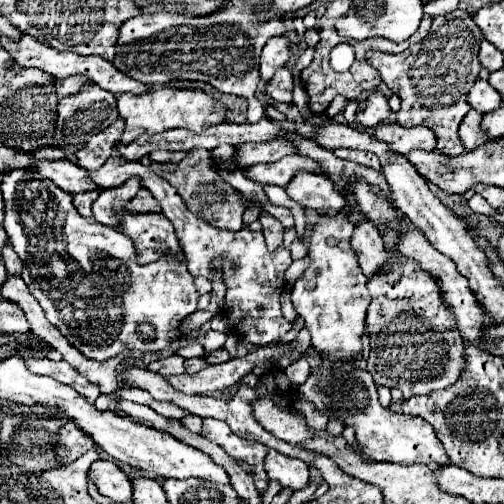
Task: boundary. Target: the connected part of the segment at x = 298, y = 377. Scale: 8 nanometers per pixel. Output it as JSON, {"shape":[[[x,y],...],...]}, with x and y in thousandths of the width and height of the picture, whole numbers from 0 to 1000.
{"shape":[[[595,710],[595,714],[587,714],[587,718],[579,718],[571,730],[567,730],[567,742],[571,746],[579,746],[575,754],[579,754],[579,762],[583,766],[591,766],[591,762],[599,762],[599,754],[607,754],[607,746],[615,742],[615,722],[611,722],[611,710]]]}

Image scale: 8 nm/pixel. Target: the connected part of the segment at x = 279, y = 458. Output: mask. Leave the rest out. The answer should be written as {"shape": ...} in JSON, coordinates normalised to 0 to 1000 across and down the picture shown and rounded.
{"shape":[[[532,893],[528,913],[524,913],[524,933],[536,952],[556,956],[560,968],[579,968],[595,972],[611,960],[611,933],[607,921],[591,909],[571,909],[548,893]]]}

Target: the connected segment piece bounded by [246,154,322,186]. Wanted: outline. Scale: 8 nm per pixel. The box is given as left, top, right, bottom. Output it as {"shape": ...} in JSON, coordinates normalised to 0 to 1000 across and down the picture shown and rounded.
{"shape":[[[579,306],[579,310],[563,310],[552,321],[536,321],[536,325],[508,325],[500,333],[492,333],[488,349],[512,365],[548,365],[548,369],[571,369],[571,361],[587,349],[591,337],[607,337],[607,341],[623,341],[635,345],[635,325],[611,310],[595,310],[595,306]]]}

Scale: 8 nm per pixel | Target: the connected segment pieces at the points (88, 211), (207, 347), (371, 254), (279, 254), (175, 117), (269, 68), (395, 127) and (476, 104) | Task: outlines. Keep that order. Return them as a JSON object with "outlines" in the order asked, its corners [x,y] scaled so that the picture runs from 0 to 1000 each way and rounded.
{"outlines":[[[[179,377],[179,381],[163,381],[163,385],[147,385],[147,409],[151,417],[167,429],[167,433],[179,433],[183,429],[183,401],[194,393],[194,381],[190,377]]],[[[415,655],[405,669],[405,694],[417,700],[444,685],[444,673],[450,671],[448,661]]],[[[714,440],[706,448],[698,484],[710,500],[710,520],[726,552],[738,552],[742,544],[750,544],[750,536],[774,524],[774,504],[762,488],[762,476],[734,440]]],[[[230,298],[206,321],[206,329],[175,341],[175,353],[183,361],[190,361],[198,373],[238,369],[238,365],[246,365],[246,357],[254,357],[262,349],[282,353],[282,369],[302,381],[302,389],[321,409],[321,425],[345,444],[361,500],[373,516],[377,544],[421,552],[421,544],[425,544],[421,516],[437,516],[437,524],[440,524],[437,540],[440,540],[440,556],[448,563],[448,591],[444,591],[448,627],[452,627],[464,659],[484,679],[496,679],[504,687],[528,687],[528,683],[556,675],[560,667],[567,667],[567,659],[575,659],[583,651],[583,643],[563,635],[563,627],[556,619],[563,536],[575,528],[575,516],[579,516],[575,496],[567,488],[552,488],[548,496],[536,500],[528,492],[520,460],[500,460],[488,452],[480,452],[472,460],[456,460],[456,456],[437,456],[437,452],[409,444],[401,433],[393,433],[369,417],[369,409],[361,405],[361,393],[345,381],[345,373],[325,353],[310,349],[298,333],[282,329],[278,321],[246,317]]],[[[310,171],[286,187],[238,187],[234,190],[234,222],[250,238],[250,258],[238,282],[270,278],[278,266],[313,266],[337,254],[373,254],[381,262],[401,262],[417,246],[433,246],[448,238],[448,210],[440,198],[421,194],[401,175],[337,175]]],[[[536,75],[520,99],[520,115],[516,115],[516,151],[524,163],[540,159],[544,143],[552,135],[560,135],[571,115],[575,115],[575,99],[571,99],[571,75]]],[[[762,242],[750,246],[746,254],[734,258],[738,270],[750,270],[750,278],[766,278],[770,286],[782,286],[786,302],[810,306],[825,294],[837,298],[861,298],[865,290],[865,270],[861,258],[849,250],[817,250],[817,254],[802,254],[790,242]]],[[[944,159],[937,179],[929,183],[929,206],[940,218],[964,226],[964,222],[976,222],[980,214],[988,214],[996,206],[996,194],[964,159]]]]}

